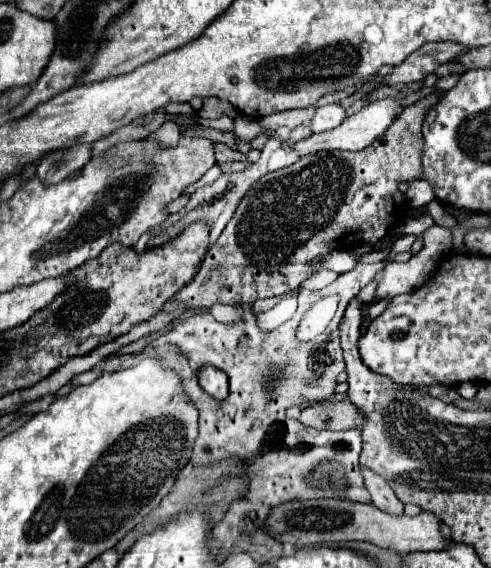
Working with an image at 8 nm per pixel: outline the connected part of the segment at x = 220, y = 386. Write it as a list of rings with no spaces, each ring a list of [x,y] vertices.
[[[201,367],[197,373],[199,385],[213,397],[217,399],[225,399],[227,397],[227,373],[219,371],[217,367]]]

